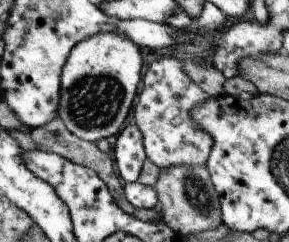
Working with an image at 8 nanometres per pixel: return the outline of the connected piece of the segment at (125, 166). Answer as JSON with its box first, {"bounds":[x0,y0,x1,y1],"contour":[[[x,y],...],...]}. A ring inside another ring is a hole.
{"bounds":[111,122,146,183],"contour":[[[135,122],[118,133],[111,151],[115,156],[115,169],[120,178],[123,178],[126,183],[134,183],[141,174],[141,167],[146,158],[142,132]]]}

